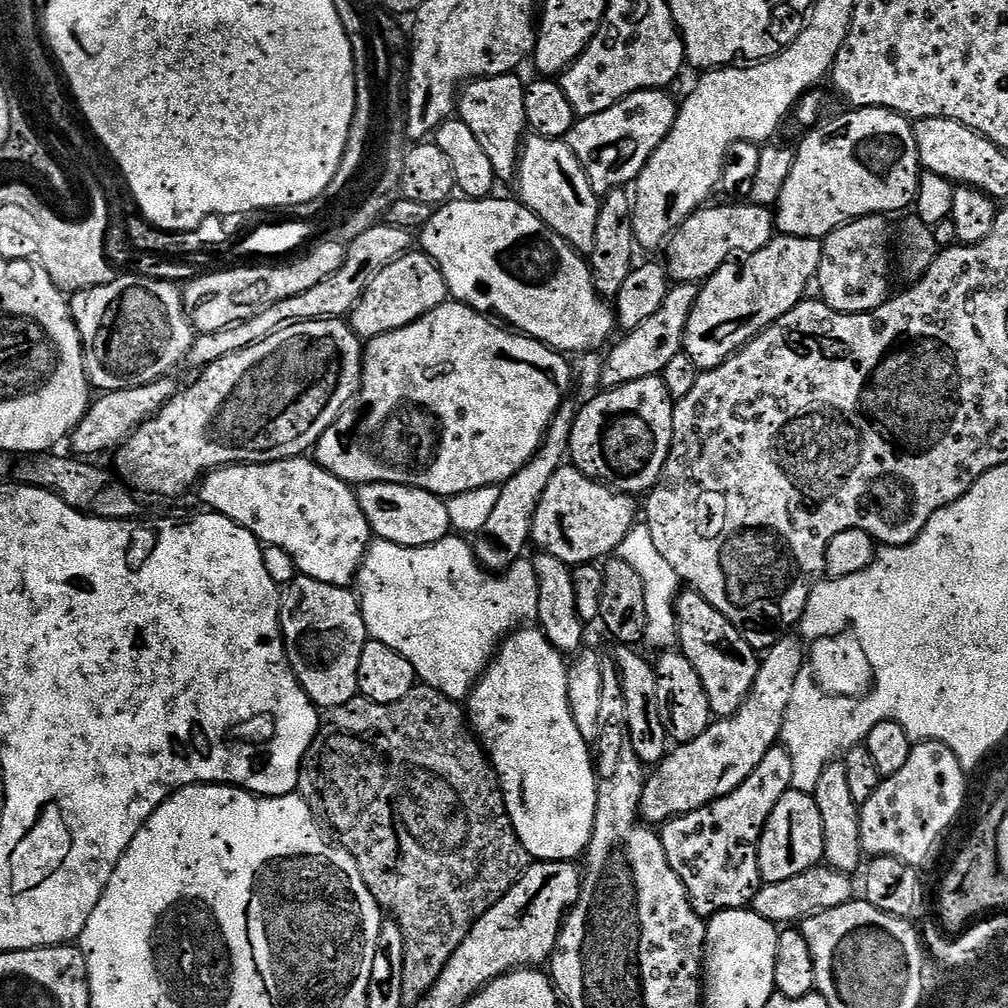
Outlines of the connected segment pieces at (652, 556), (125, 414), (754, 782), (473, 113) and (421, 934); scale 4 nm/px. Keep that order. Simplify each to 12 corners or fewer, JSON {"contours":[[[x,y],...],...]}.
{"contours":[[[647,523],[618,549],[646,586],[645,641],[677,643],[676,597],[682,581],[658,554]],[[178,385],[100,392],[72,432],[71,455],[111,453],[172,401]],[[783,746],[738,790],[659,829],[701,918],[748,908],[792,788]],[[482,76],[463,85],[458,118],[515,181],[529,131],[525,81]],[[465,709],[323,713],[300,767],[438,982],[530,863]]]}

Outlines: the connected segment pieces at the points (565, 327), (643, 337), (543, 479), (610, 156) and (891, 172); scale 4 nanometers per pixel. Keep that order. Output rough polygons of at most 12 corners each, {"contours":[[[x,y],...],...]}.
{"contours":[[[519,199],[419,229],[451,299],[558,352],[618,325],[589,261]],[[673,283],[662,310],[607,349],[605,389],[663,374],[700,289]],[[565,399],[540,449],[499,485],[471,541],[499,574],[525,555],[532,523],[565,467],[578,404]],[[647,88],[575,121],[566,137],[603,198],[631,185],[678,102]],[[888,108],[805,131],[774,205],[820,240],[915,205],[916,130]]]}

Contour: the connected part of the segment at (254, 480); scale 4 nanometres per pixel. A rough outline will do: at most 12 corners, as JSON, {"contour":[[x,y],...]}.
{"contour":[[312,458],[229,464],[205,509],[290,554],[355,581],[374,540],[346,481]]}

